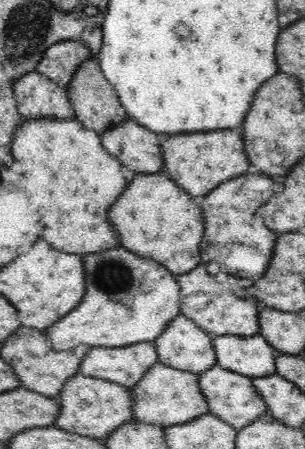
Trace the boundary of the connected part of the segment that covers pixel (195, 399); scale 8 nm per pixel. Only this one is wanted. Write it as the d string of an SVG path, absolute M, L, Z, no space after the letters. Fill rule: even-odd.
M159 361L152 364L144 372L140 381L129 388L129 391L131 391L131 399L133 399L134 421L171 426L190 421L203 413L209 413L197 374L168 367Z

